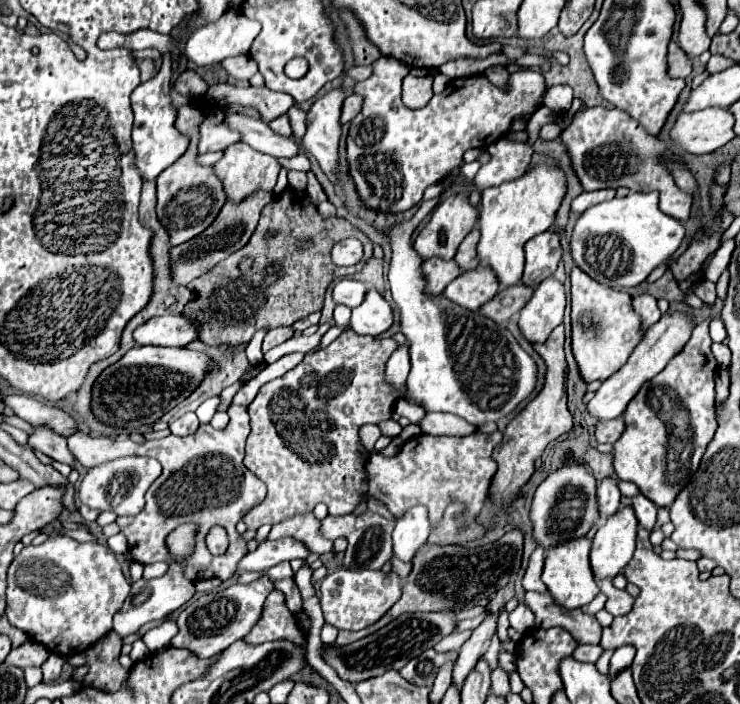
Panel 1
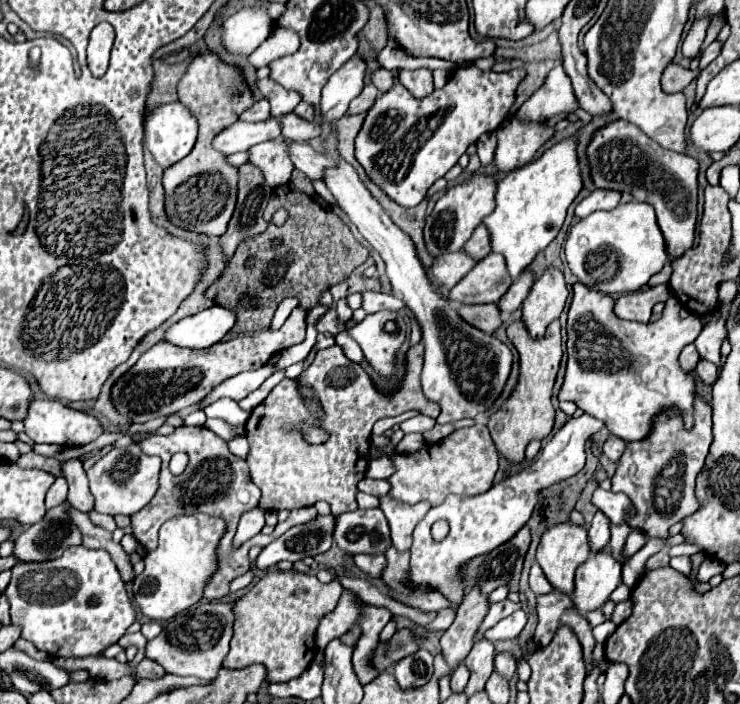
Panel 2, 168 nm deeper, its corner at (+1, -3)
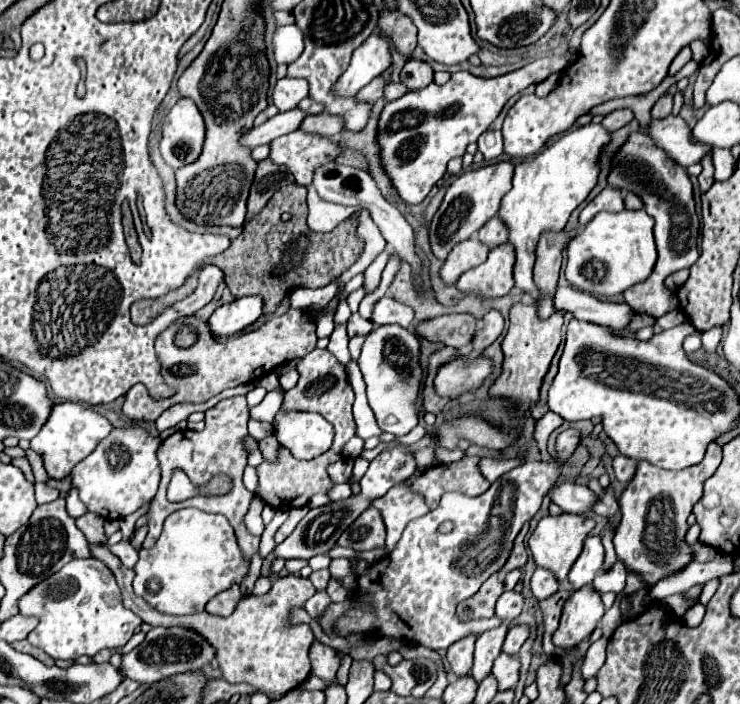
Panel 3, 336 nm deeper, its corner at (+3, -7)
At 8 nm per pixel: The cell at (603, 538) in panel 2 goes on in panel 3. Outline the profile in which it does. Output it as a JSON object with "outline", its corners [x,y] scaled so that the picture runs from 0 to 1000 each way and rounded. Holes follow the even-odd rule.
{"outline":[[[796,761],[791,767],[788,784],[782,787],[782,795],[777,795],[766,824],[772,830],[772,841],[793,832],[801,827],[801,821],[815,810],[815,773],[809,761]]]}

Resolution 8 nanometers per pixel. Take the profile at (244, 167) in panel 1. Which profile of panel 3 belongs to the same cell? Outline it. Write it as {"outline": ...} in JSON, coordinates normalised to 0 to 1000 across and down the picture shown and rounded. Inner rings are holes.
{"outline":[[[399,185],[366,202],[364,224],[372,233],[388,236],[404,261],[418,264],[426,239],[450,230],[458,219],[461,207],[453,205],[447,196]]]}

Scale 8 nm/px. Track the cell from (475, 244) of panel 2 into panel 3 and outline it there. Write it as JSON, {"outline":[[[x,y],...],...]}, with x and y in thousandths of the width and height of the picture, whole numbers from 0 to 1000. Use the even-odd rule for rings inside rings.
{"outline":[[[666,307],[647,330],[645,330],[645,338],[658,347],[661,352],[669,352],[680,344],[685,344],[685,335],[688,335],[688,327],[685,321],[680,318],[680,313],[674,307]]]}

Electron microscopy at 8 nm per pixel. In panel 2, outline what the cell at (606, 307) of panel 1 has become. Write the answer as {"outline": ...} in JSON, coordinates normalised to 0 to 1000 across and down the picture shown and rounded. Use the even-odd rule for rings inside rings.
{"outline":[[[774,403],[774,429],[769,438],[766,452],[766,528],[764,543],[755,557],[755,568],[774,568],[788,585],[801,588],[804,594],[815,597],[826,616],[850,625],[869,625],[877,616],[882,591],[899,577],[918,577],[926,588],[926,605],[934,608],[934,571],[939,557],[939,537],[931,528],[923,528],[915,517],[918,500],[939,486],[945,472],[950,469],[945,449],[934,446],[931,452],[918,452],[920,429],[907,420],[899,432],[899,443],[891,455],[866,460],[853,455],[839,455],[828,443],[831,426],[823,418],[812,418],[807,412],[793,409],[791,403]]]}

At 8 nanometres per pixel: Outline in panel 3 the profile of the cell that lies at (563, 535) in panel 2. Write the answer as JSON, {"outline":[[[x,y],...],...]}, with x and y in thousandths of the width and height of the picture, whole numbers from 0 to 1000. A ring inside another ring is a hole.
{"outline":[[[755,730],[755,733],[736,733],[728,739],[723,756],[715,764],[718,787],[726,798],[726,804],[747,810],[753,824],[764,824],[766,813],[772,810],[772,801],[780,795],[782,784],[788,781],[788,767],[796,761],[796,756],[804,750],[804,739],[793,730]]]}

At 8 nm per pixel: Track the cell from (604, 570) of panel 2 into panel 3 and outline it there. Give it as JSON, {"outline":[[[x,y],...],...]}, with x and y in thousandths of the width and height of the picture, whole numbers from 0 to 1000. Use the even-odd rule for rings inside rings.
{"outline":[[[799,832],[774,841],[761,864],[755,892],[747,901],[747,915],[753,920],[782,918],[791,906],[796,906],[815,872],[818,864],[812,858],[812,847]]]}

